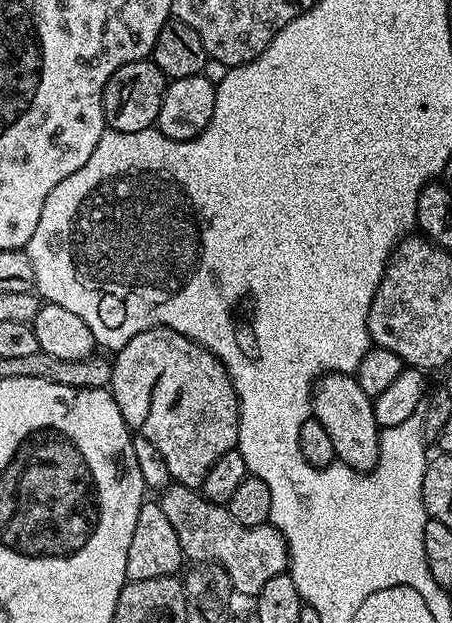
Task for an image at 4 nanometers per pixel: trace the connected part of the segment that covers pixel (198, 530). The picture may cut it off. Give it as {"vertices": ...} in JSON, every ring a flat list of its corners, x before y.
{"vertices":[[166,486,160,491,159,505,171,528,175,528,175,536,179,536,182,555,193,564,222,566,238,595,257,596,267,580,288,571,289,549,283,535,271,524,245,527,235,520,228,506,208,502,205,495,192,486]]}

